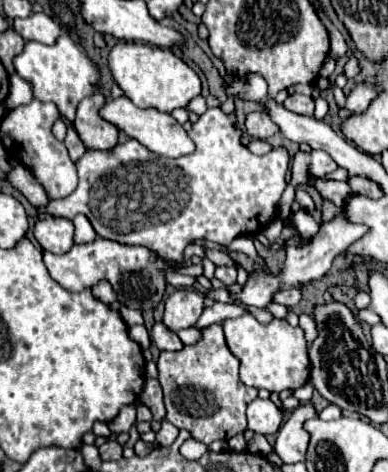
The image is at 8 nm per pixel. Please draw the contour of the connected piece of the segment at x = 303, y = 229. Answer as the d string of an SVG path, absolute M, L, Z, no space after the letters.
M303 209L297 211L297 213L293 213L293 217L283 219L283 223L293 225L295 231L297 231L301 237L307 237L307 239L311 239L311 237L319 231L319 223L315 223L313 217L311 217L307 211L303 211Z

